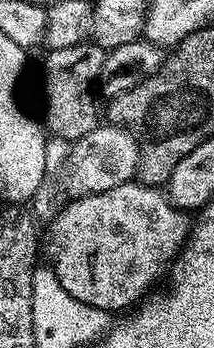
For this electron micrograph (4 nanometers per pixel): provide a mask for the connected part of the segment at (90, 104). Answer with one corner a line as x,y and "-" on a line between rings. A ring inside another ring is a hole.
84,41
82,43
74,43
68,47
62,47
61,49
50,49
46,54
47,56
43,59
43,95
47,98
47,123
45,119
46,130
50,132
52,136
62,137
68,141
74,141
81,137
85,137
85,133
92,131
92,129
94,129
95,126
98,126
101,121
101,119
99,119
99,107
95,104
95,95
91,92
91,82
94,84
96,80
98,80
101,69
103,68
104,48
100,47
99,44
94,41

